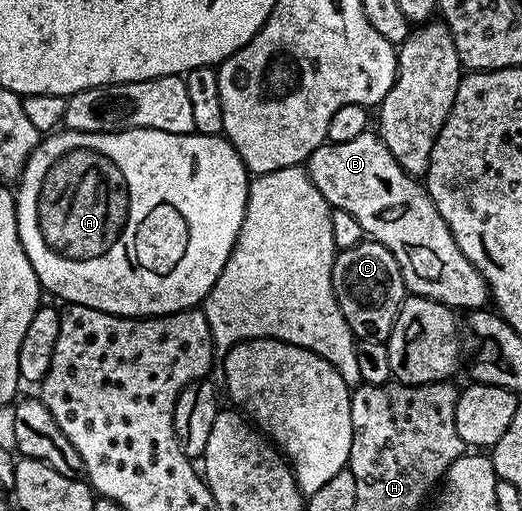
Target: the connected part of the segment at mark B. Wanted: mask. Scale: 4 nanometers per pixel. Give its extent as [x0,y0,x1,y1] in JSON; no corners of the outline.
[304,130,490,310]

